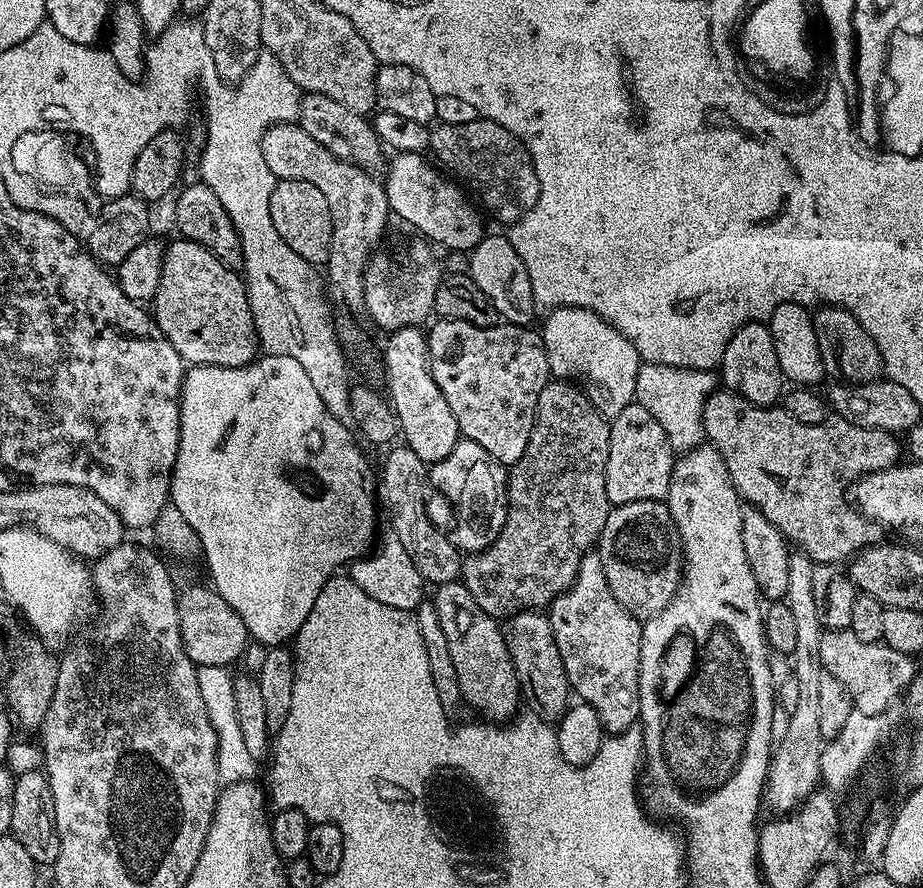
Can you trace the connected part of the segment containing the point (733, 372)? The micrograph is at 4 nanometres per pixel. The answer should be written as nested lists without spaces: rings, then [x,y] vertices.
[[[764,322],[743,324],[730,338],[726,346],[726,354],[718,365],[718,376],[723,387],[730,392],[736,392],[755,404],[772,406],[783,397],[786,391],[786,381],[778,366],[778,354],[774,350],[772,332]]]

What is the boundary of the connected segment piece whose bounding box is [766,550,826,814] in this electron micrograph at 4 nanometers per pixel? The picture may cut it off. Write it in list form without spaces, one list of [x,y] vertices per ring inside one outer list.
[[[793,551],[788,557],[786,594],[784,595],[783,603],[790,606],[796,624],[796,643],[790,657],[790,672],[791,675],[798,678],[798,706],[794,706],[794,710],[787,713],[788,725],[786,726],[786,734],[778,737],[778,743],[775,745],[773,757],[769,765],[766,804],[767,807],[769,804],[776,811],[773,813],[776,814],[792,812],[808,795],[817,791],[818,785],[821,783],[820,759],[822,758],[822,750],[826,741],[822,734],[822,725],[820,725],[822,713],[820,712],[818,685],[822,683],[822,674],[824,673],[824,669],[820,667],[820,646],[821,636],[826,629],[818,622],[818,609],[814,602],[813,579],[814,561],[805,552]]]

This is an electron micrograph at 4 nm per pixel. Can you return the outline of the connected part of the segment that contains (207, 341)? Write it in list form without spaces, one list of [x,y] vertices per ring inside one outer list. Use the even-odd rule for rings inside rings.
[[[176,238],[164,250],[162,262],[162,278],[158,282],[158,290],[154,301],[154,319],[162,334],[178,350],[178,354],[189,365],[209,364],[223,368],[246,366],[257,359],[261,351],[260,339],[254,326],[254,318],[248,301],[248,288],[241,273],[223,264],[210,250],[193,240]]]

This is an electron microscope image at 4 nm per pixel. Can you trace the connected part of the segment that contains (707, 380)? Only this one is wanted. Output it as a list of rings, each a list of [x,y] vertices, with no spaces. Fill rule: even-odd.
[[[641,363],[635,403],[646,406],[670,442],[673,453],[683,454],[705,441],[704,404],[718,388],[718,376],[707,368],[683,368],[669,364]]]

